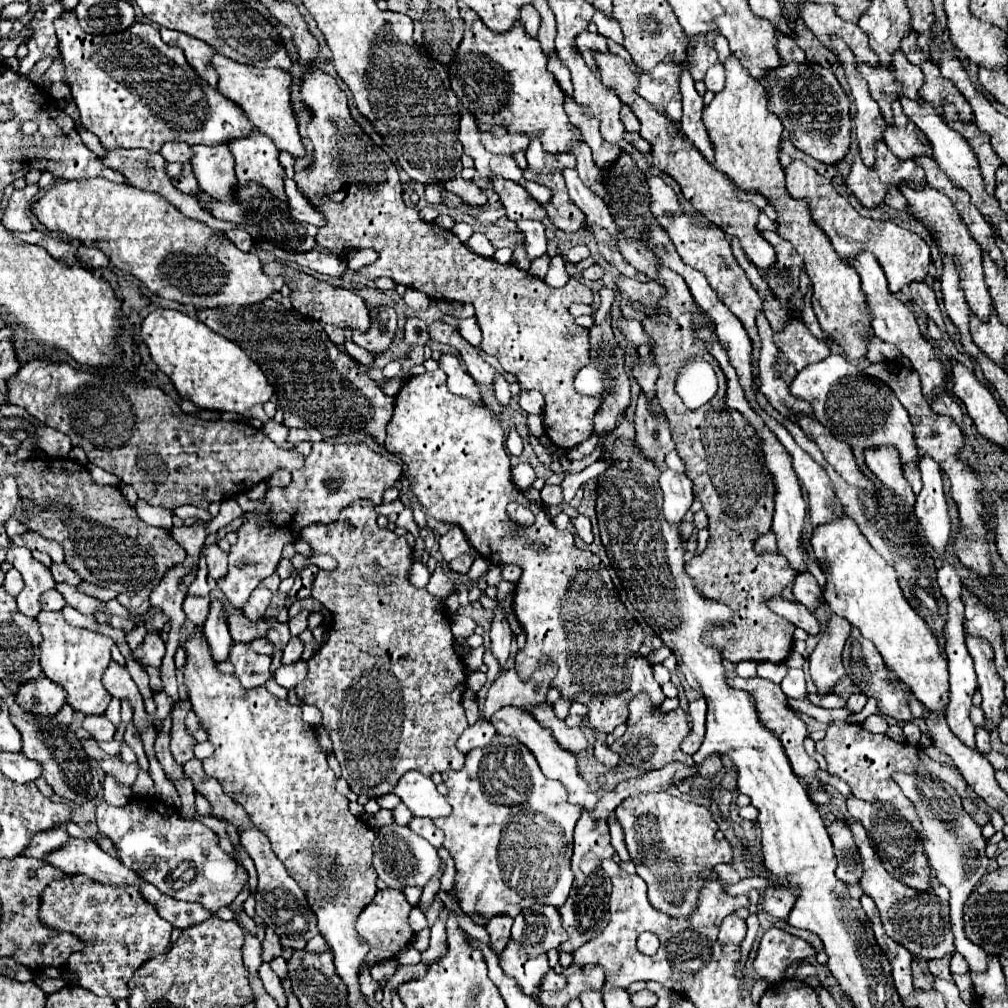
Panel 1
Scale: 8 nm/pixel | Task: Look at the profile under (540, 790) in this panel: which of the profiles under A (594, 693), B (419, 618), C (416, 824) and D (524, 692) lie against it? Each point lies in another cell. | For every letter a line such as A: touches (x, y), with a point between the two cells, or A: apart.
A: apart
B: touches (456, 769)
C: touches (440, 830)
D: apart

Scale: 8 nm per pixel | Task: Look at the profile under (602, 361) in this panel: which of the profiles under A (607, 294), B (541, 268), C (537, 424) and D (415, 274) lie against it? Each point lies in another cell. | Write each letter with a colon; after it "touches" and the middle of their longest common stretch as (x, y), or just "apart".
A: touches (602, 321)
B: apart
C: apart
D: touches (585, 394)

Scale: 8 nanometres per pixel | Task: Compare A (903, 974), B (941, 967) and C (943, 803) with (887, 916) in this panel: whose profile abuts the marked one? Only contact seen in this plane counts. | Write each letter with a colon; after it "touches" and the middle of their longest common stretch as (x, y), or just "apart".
A: touches (890, 937)
B: touches (938, 958)
C: touches (951, 926)

